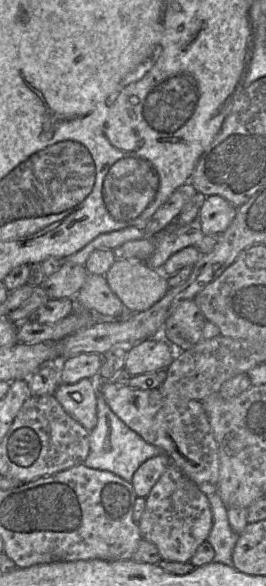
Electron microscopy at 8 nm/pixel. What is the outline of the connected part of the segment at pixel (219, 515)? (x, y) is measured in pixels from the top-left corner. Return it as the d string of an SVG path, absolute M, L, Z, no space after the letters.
M211 494L207 499L213 517L213 525L207 538L215 552L212 561L233 566L232 554L239 535L232 530L227 517L227 508L219 495Z

